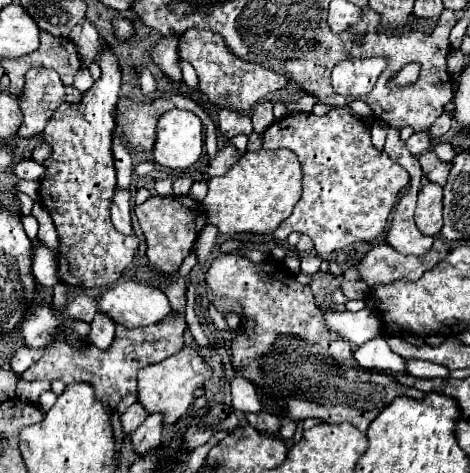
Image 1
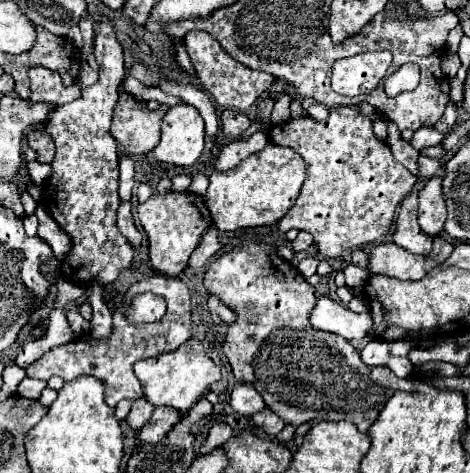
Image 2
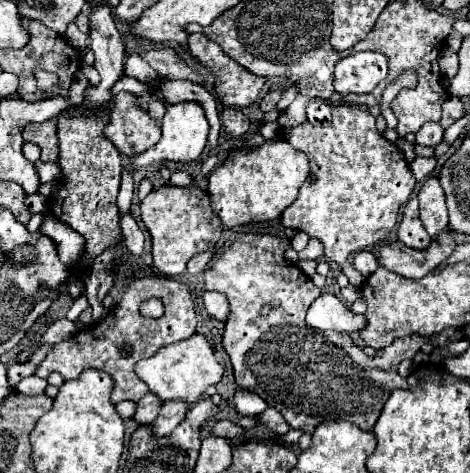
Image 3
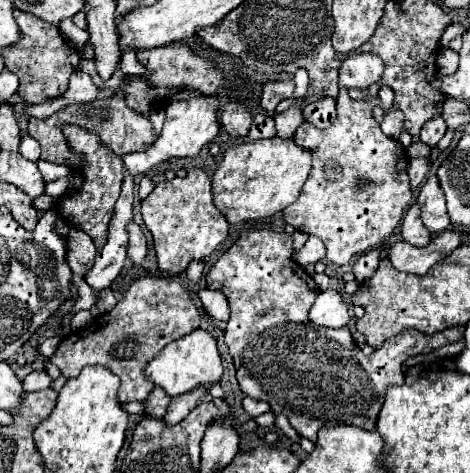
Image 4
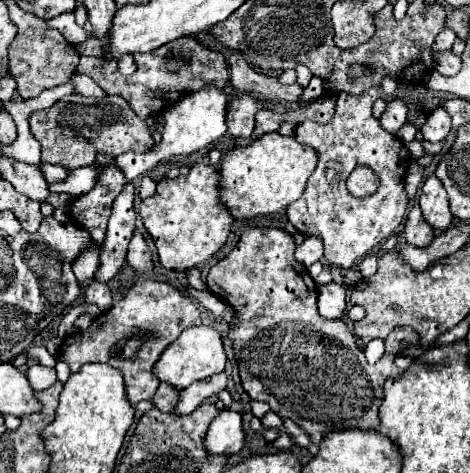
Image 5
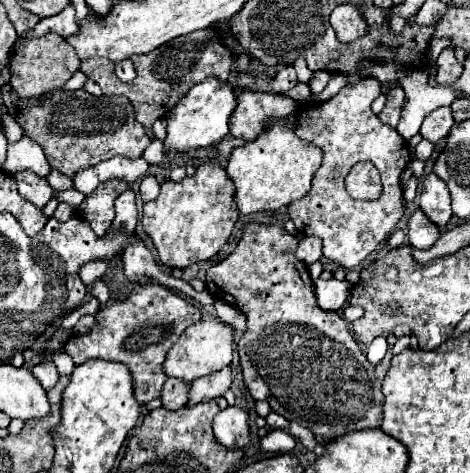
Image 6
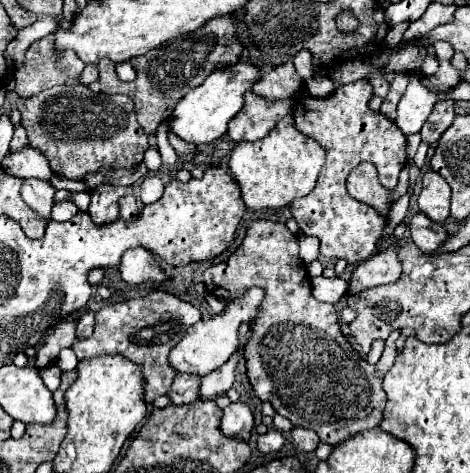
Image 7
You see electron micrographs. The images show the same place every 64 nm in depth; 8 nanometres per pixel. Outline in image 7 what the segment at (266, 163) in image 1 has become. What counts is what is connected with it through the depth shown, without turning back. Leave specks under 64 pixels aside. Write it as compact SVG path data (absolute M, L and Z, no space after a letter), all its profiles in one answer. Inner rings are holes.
M284 116L266 138L256 142L240 142L230 156L232 178L240 186L240 198L248 210L284 208L294 198L302 198L316 186L318 172L324 166L324 148L316 140L296 130L292 116Z

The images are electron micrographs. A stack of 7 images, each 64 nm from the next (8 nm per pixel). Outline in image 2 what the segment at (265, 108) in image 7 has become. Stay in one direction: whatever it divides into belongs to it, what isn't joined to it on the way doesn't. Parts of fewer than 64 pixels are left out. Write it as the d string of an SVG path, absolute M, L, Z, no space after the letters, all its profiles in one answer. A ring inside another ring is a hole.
M224 110L220 114L220 126L226 136L238 138L238 134L242 134L244 130L250 128L250 118L238 110Z

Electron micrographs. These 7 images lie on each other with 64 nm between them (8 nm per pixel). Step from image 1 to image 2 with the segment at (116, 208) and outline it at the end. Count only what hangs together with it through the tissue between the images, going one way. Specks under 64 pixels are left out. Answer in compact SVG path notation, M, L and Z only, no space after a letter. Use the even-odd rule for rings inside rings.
M128 200L120 202L120 206L118 206L118 212L116 212L116 226L118 226L118 230L120 230L136 248L140 246L142 236L140 236L140 232L138 232L136 226L134 226L132 212L130 212L130 202L128 202Z

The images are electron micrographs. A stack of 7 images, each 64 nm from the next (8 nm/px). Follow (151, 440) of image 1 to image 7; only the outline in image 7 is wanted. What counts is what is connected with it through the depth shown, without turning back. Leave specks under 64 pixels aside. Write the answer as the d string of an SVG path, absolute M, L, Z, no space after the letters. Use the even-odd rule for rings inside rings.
M234 354L232 360L228 360L224 366L220 366L216 372L210 372L200 378L200 398L212 398L212 396L222 396L226 394L232 384L234 384L234 368L240 360L240 354Z

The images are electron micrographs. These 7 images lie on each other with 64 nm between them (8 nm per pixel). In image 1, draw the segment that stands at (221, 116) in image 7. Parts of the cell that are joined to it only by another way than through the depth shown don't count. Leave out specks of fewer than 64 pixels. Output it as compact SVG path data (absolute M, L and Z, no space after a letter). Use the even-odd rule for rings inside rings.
M170 110L166 112L156 126L156 142L154 142L154 162L170 168L184 170L192 166L204 146L202 122L196 114L186 110Z

